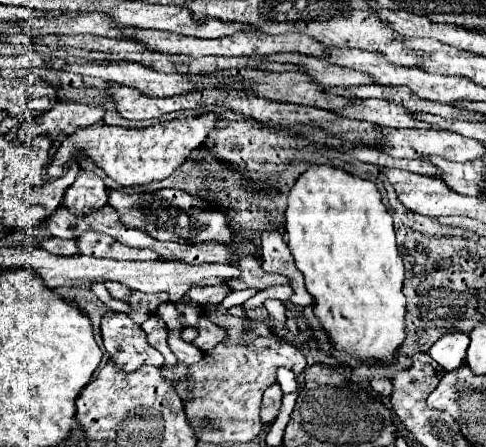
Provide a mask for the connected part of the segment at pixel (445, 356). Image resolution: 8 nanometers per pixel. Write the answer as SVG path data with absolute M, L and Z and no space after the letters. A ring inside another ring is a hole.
M448 331L430 347L428 353L444 371L450 373L464 365L468 343L470 343L470 339L466 333Z

